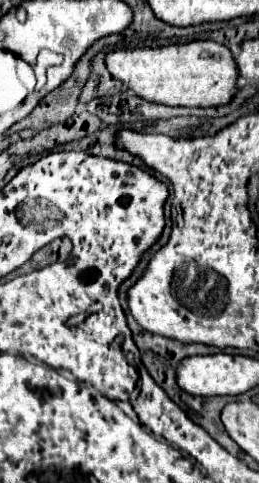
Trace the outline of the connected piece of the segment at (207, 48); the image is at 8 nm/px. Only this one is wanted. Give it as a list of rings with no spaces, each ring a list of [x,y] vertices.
[[[194,40],[188,44],[172,44],[164,48],[122,48],[112,50],[104,58],[108,72],[128,90],[148,102],[168,106],[220,106],[228,104],[236,92],[236,66],[232,52],[212,40]]]

